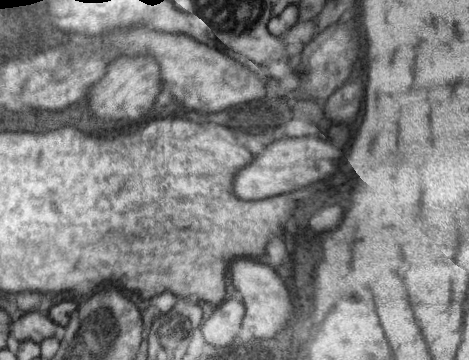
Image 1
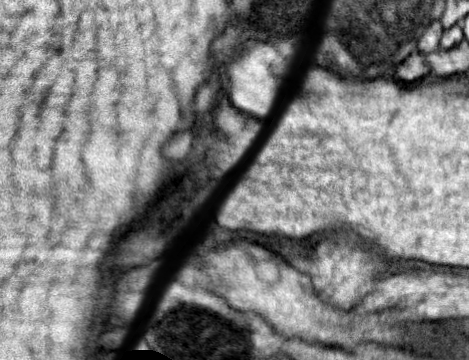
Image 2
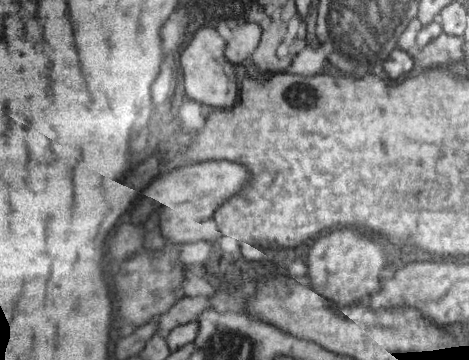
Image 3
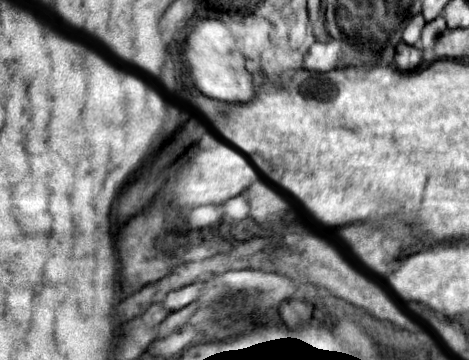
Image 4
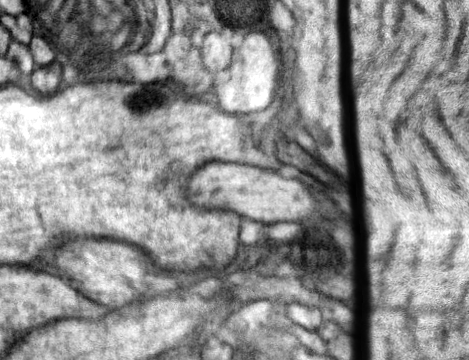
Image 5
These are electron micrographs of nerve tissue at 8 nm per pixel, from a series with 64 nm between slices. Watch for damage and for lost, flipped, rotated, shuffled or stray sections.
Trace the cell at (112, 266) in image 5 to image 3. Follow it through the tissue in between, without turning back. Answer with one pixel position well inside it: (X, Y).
(344, 265)

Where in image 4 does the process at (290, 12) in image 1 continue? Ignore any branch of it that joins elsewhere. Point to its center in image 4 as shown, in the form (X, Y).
(176, 301)

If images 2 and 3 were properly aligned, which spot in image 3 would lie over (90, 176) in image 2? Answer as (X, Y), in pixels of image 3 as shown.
(78, 194)

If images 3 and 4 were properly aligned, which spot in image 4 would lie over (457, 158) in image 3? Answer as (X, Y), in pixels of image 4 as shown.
(467, 144)

